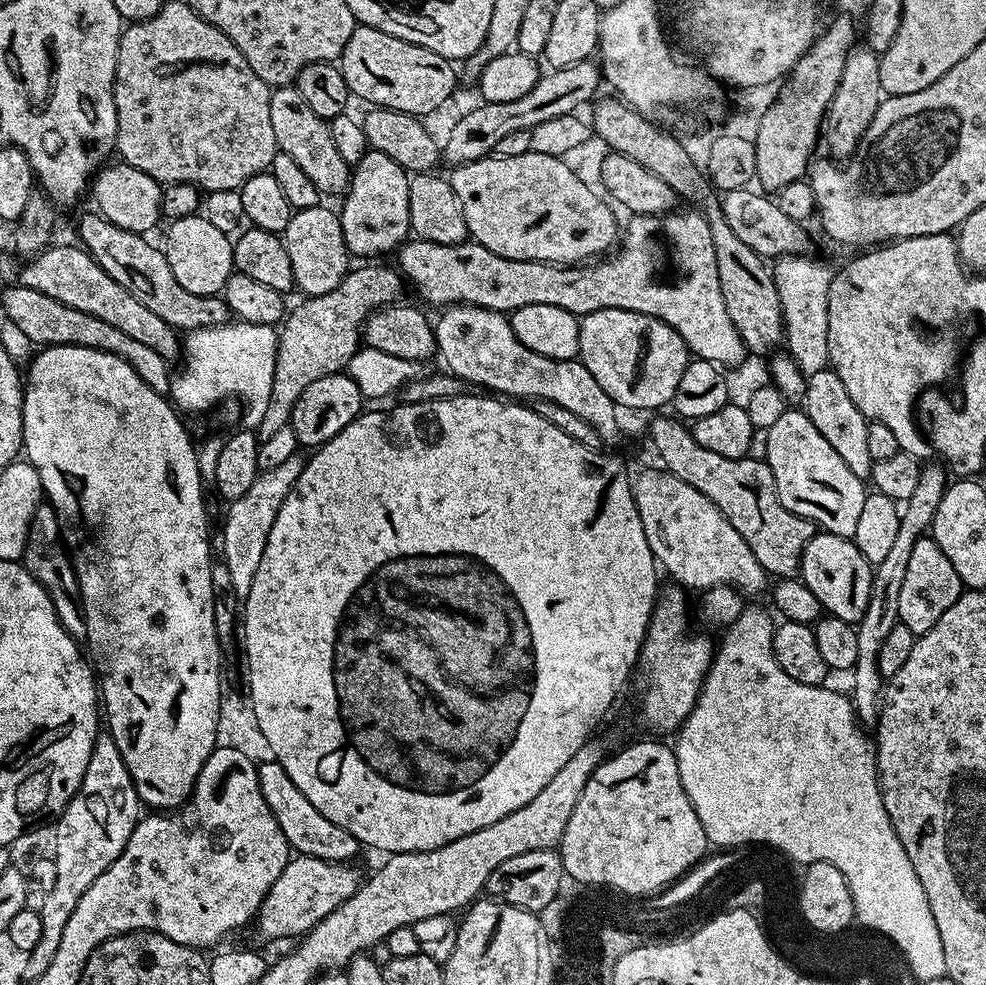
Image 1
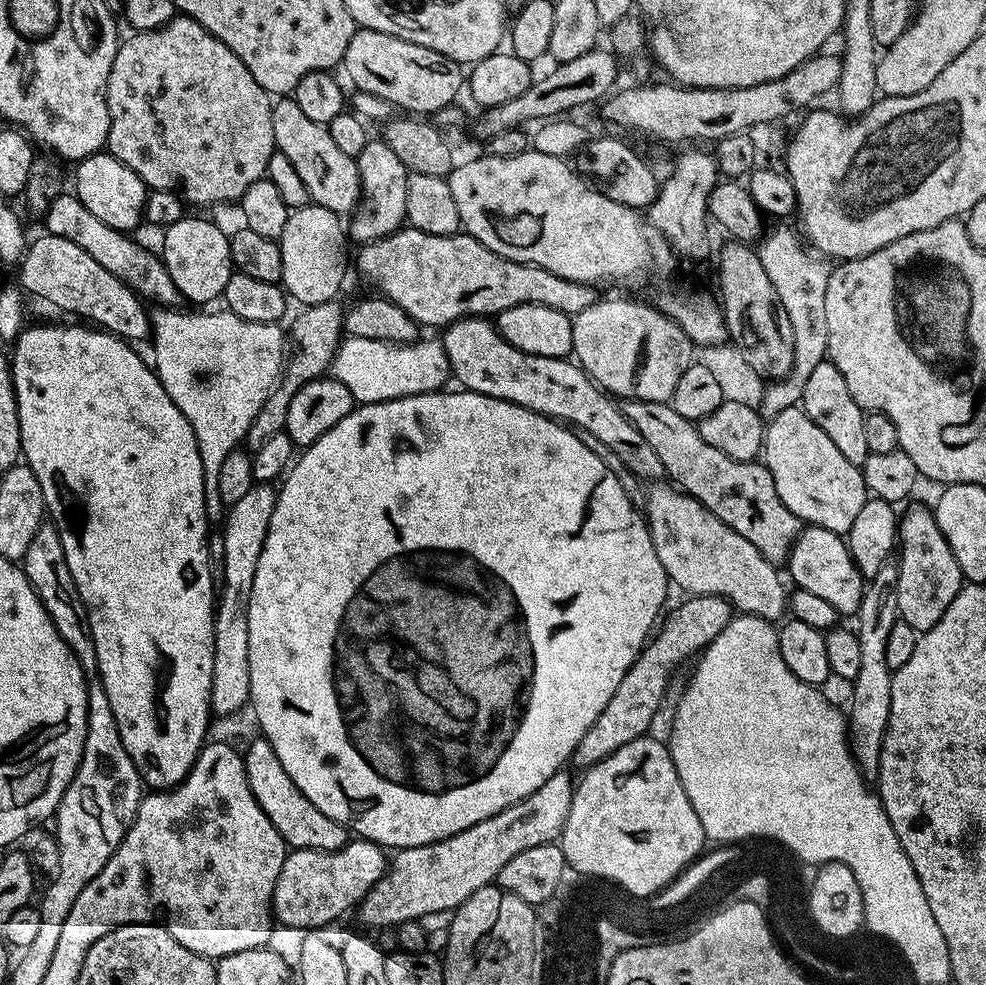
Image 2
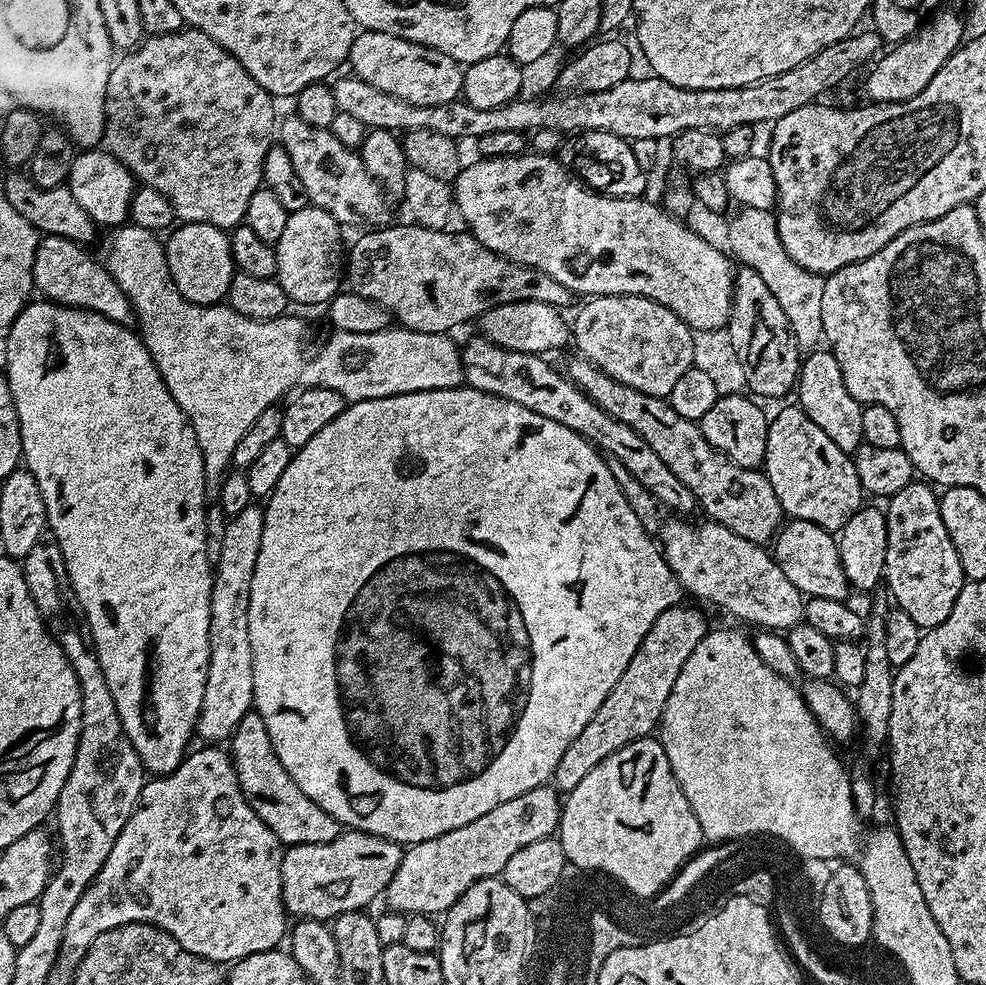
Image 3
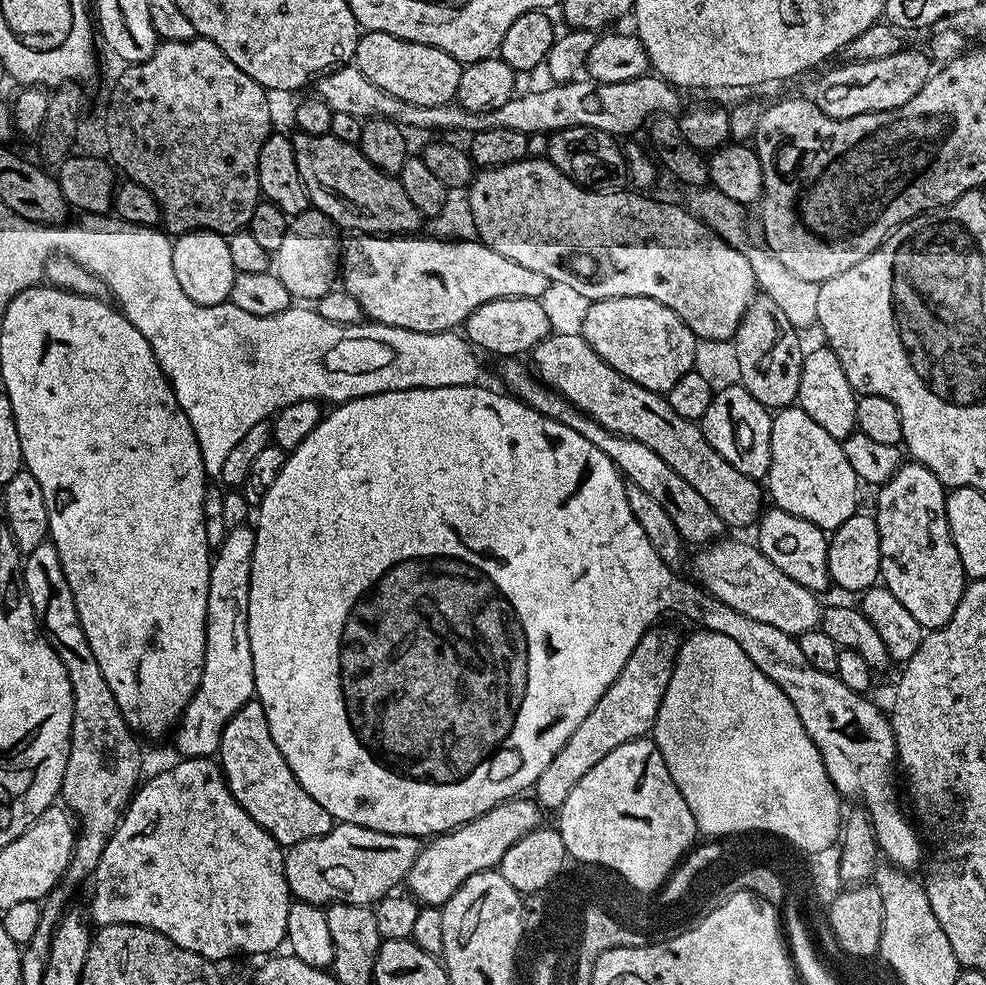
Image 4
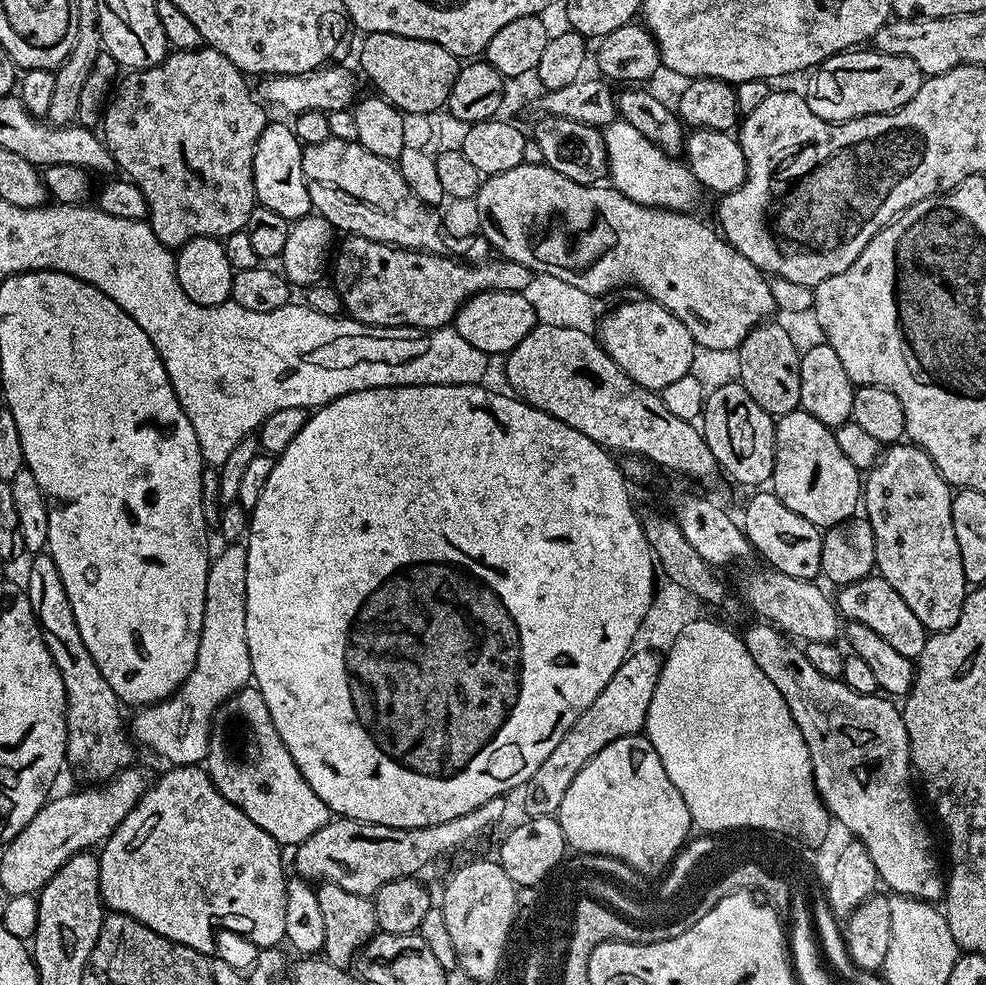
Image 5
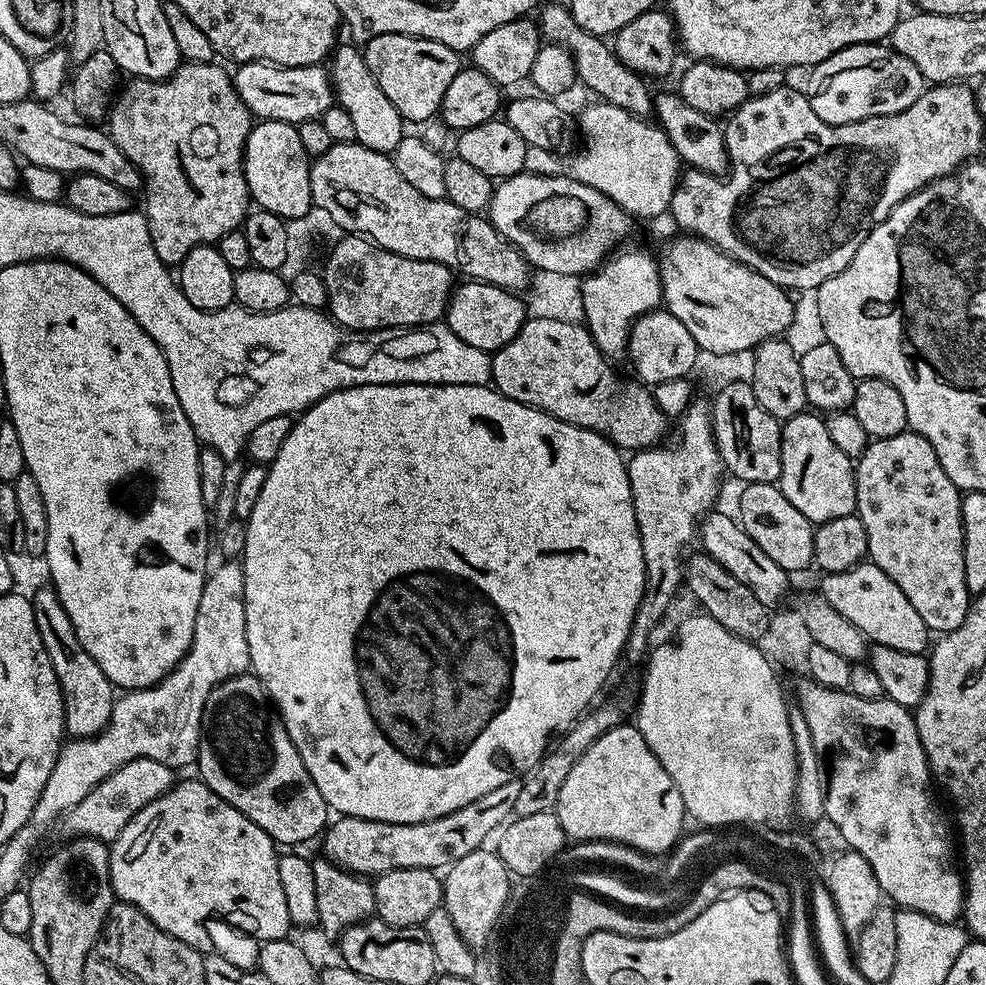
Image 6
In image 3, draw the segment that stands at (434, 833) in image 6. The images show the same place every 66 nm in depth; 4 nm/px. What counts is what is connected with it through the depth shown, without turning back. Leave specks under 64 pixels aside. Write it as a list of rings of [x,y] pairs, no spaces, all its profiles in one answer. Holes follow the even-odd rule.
[[[355,830],[341,831],[338,838],[330,842],[317,844],[293,844],[285,851],[282,862],[282,898],[284,911],[289,917],[301,920],[320,920],[331,922],[347,912],[359,912],[367,909],[371,900],[380,900],[388,889],[394,870],[404,857],[404,848],[381,836]]]

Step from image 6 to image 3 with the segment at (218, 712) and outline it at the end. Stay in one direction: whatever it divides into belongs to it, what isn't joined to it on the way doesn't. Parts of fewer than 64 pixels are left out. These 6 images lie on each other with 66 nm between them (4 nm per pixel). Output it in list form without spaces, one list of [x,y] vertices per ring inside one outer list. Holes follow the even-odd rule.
[[[256,711],[247,712],[242,722],[238,722],[230,737],[231,744],[230,755],[238,774],[238,786],[254,814],[258,814],[258,818],[262,818],[262,822],[266,822],[266,826],[274,830],[281,845],[317,844],[330,842],[340,836],[342,825],[330,814],[326,814],[322,806],[306,798],[306,794],[302,794],[302,786],[298,786],[298,782],[290,778],[286,766],[278,762],[270,734],[266,734],[266,722],[262,722]]]

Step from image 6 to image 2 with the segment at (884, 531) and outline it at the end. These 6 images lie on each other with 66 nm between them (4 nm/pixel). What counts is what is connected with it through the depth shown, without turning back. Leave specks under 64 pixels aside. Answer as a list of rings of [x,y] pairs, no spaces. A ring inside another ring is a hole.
[[[916,504],[898,520],[898,610],[900,620],[909,624],[918,634],[930,630],[946,606],[954,602],[965,583],[962,570],[958,570],[958,561],[950,550],[942,530],[938,530],[935,511],[931,507],[923,508]]]

